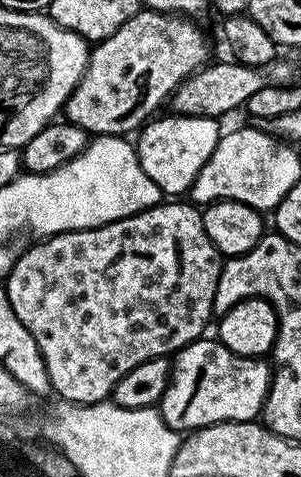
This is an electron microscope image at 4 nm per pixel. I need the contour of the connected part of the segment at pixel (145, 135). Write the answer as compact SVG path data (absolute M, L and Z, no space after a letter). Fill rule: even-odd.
M178 114L167 117L157 117L139 131L140 139L134 142L136 155L146 176L150 176L150 180L154 180L154 184L158 184L165 195L184 196L191 191L198 172L202 172L202 164L210 160L210 152L214 152L219 144L222 137L221 123L215 118L202 116Z

